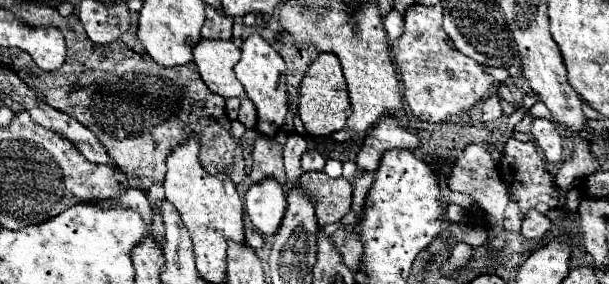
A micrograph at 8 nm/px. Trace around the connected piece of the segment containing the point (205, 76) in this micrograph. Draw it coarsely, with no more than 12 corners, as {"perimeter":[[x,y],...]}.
{"perimeter":[[200,40],[194,62],[222,98],[242,96],[232,40]]}

